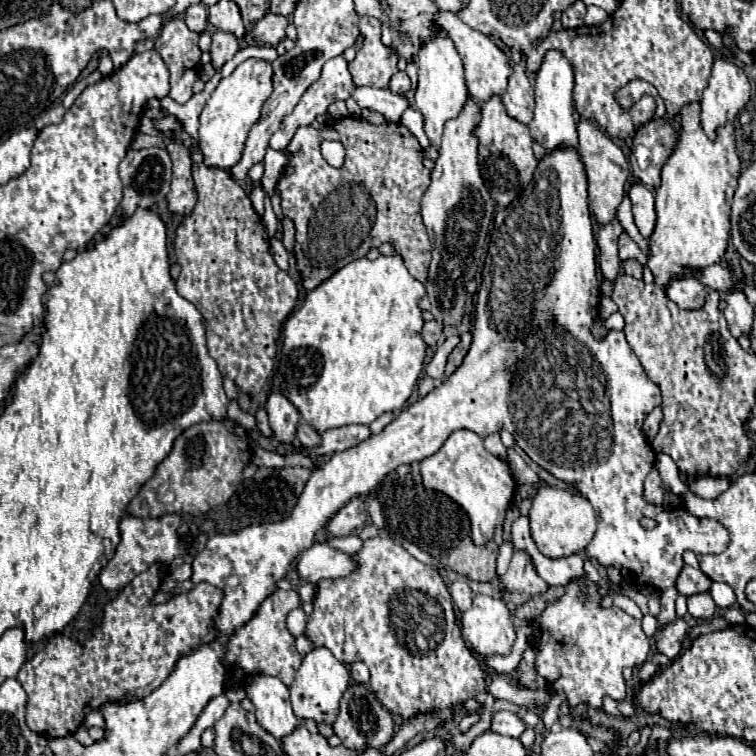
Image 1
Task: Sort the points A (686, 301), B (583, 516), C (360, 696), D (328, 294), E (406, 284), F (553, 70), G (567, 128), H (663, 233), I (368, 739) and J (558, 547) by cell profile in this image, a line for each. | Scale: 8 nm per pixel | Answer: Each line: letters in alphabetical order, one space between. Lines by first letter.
A
B J
C I
D E
F G
H

